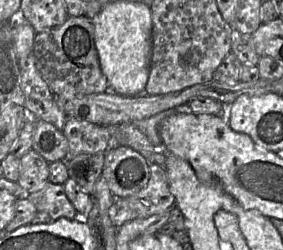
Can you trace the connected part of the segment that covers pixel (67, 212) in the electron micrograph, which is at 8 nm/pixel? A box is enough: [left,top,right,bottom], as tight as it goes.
[27,182,77,220]

